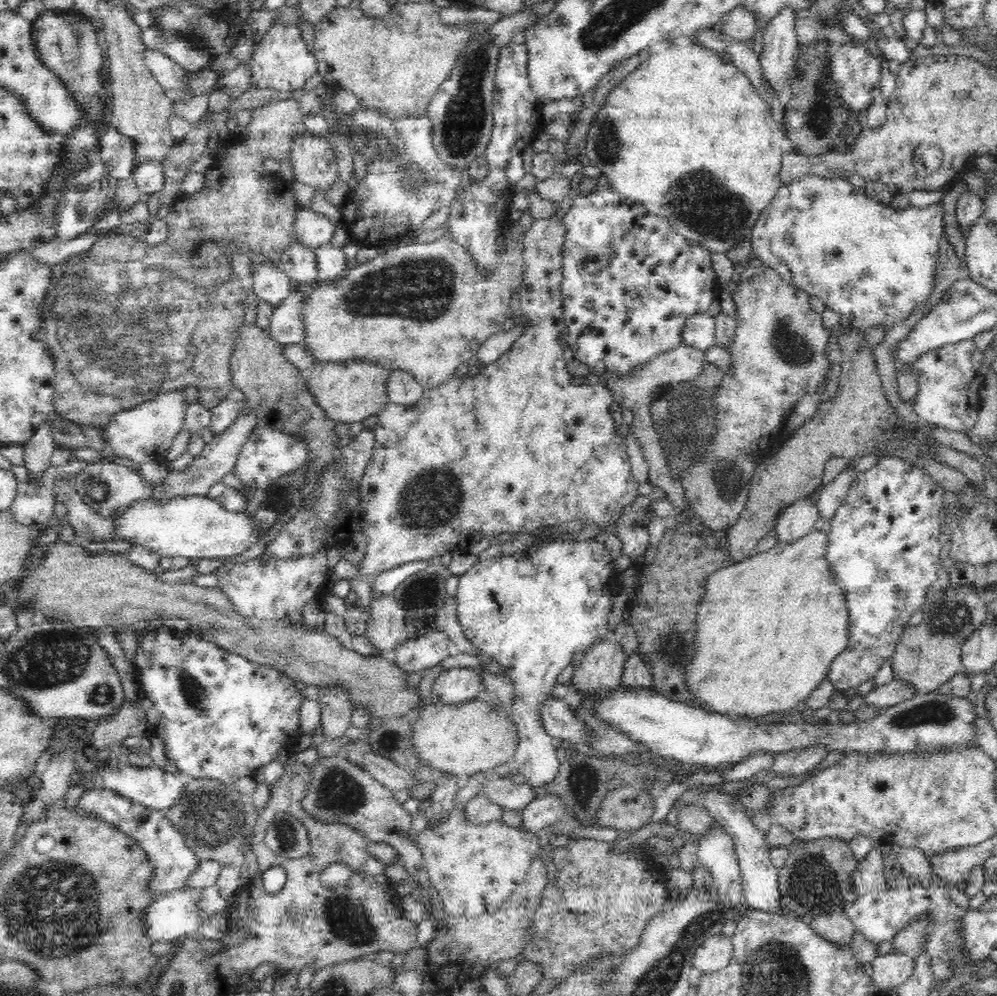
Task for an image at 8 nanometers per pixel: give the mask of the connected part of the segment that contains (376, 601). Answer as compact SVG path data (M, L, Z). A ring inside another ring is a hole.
M373 593L370 598L367 633L364 635L383 655L392 655L405 628L405 610L392 594Z

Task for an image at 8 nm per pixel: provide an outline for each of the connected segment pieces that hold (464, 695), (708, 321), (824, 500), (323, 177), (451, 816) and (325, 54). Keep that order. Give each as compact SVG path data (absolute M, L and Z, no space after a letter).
M452 668L434 680L431 697L440 704L456 705L467 702L469 698L482 696L482 690L477 670Z
M707 311L690 314L680 332L682 343L702 351L714 346L715 334L715 318Z
M852 462L854 468L844 469L838 474L832 482L821 486L816 493L816 503L819 508L819 516L830 521L836 514L844 497L848 494L852 483L855 481L856 475L860 470L857 469L857 463Z
M298 132L288 158L295 181L302 184L325 190L339 177L333 148L324 136Z
M456 804L448 810L448 816L446 816L446 818L440 818L440 820L426 820L426 827L420 832L416 845L418 849L420 849L420 855L422 855L422 866L425 867L429 874L428 882L438 891L442 899L446 916L448 918L480 918L483 914L494 914L494 912L498 912L500 907L504 904L504 901L513 894L518 885L524 882L532 861L537 858L536 853L540 851L541 846L536 835L536 832L528 831L526 828L510 826L501 818L496 820L484 820L484 822L472 822L471 819L467 817L467 810L465 807Z
M432 1L397 2L382 18L369 17L350 5L334 6L313 23L317 72L335 91L350 90L361 104L375 106L389 118L422 114L468 38L462 25L445 25L438 12Z

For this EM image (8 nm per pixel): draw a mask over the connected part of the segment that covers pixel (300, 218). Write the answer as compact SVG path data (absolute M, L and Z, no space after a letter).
M312 209L298 210L293 226L297 241L313 249L330 243L336 227L328 217Z

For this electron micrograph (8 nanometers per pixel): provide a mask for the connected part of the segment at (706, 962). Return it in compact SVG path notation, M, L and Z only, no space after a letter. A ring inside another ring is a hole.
M718 934L705 938L704 942L695 947L694 956L691 958L695 977L722 970L730 964L732 956L731 937Z

